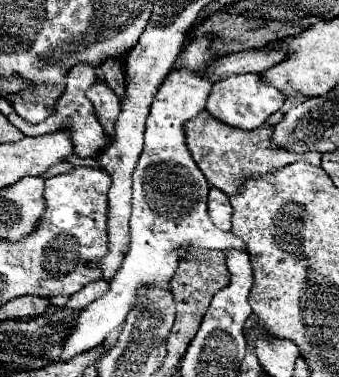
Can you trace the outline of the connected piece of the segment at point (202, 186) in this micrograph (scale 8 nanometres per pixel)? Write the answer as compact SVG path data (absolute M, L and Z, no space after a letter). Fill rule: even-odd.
M201 35L185 43L179 53L177 67L163 79L159 85L147 125L145 125L145 147L139 157L139 163L133 173L133 213L131 213L131 245L129 253L111 281L109 293L89 303L73 333L67 337L63 345L63 353L59 361L67 361L83 351L89 351L103 343L103 339L125 323L127 313L135 301L135 293L141 285L157 285L161 289L169 289L171 277L177 269L177 263L191 253L193 249L247 249L245 243L233 233L225 233L217 229L207 213L207 193L209 185L205 175L199 171L197 163L191 159L191 153L185 145L183 123L195 117L205 109L207 97L213 87L213 79L207 73L207 67L215 63L221 55L211 49L211 39L215 35ZM151 117L157 117L151 125ZM179 185L179 189L177 189ZM187 185L187 193L183 193Z

